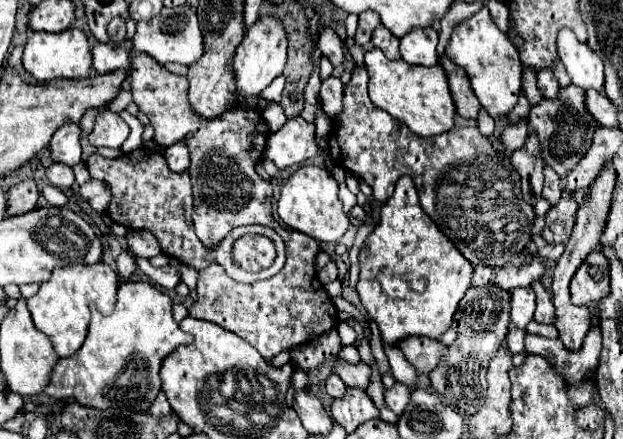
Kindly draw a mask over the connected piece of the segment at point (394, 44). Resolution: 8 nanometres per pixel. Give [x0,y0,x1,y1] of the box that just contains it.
[373,25,401,59]

